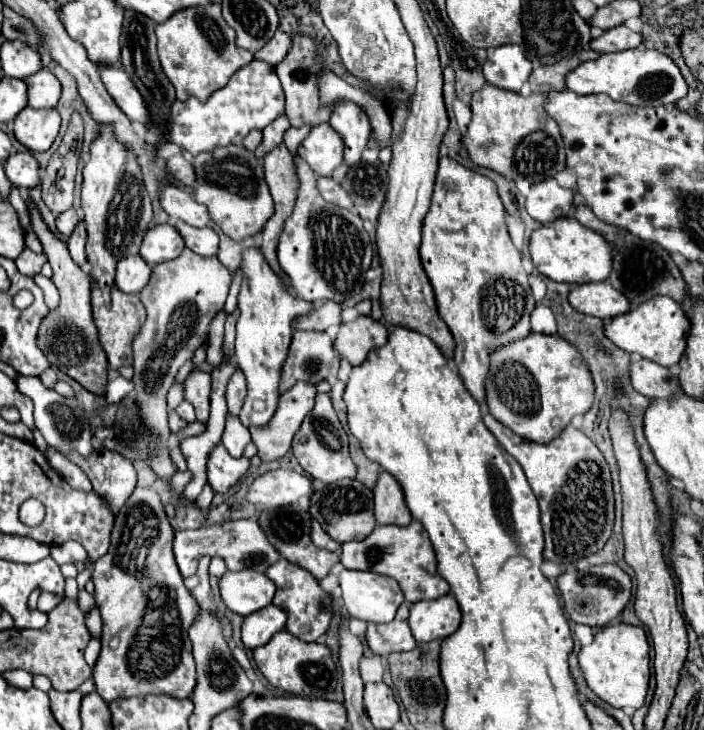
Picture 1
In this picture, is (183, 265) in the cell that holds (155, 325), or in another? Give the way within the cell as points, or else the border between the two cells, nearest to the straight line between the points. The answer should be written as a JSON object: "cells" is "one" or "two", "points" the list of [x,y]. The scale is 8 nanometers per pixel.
{"cells":"one","points":[[172,297]]}

